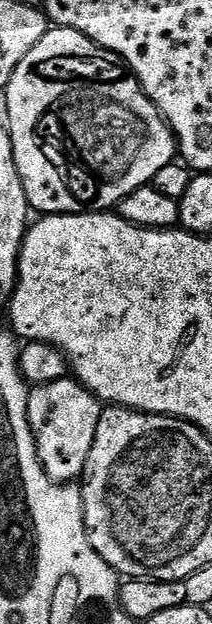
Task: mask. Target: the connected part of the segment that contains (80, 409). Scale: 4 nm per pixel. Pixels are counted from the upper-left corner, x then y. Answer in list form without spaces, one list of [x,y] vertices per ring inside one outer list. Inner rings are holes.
[[[64,378],[57,382],[34,385],[27,393],[27,417],[29,426],[35,435],[35,445],[43,463],[43,469],[51,480],[58,484],[70,484],[78,481],[83,475],[83,467],[89,458],[89,450],[93,450],[93,442],[97,434],[97,422],[101,422],[104,405],[99,397],[95,396],[74,378]]]

